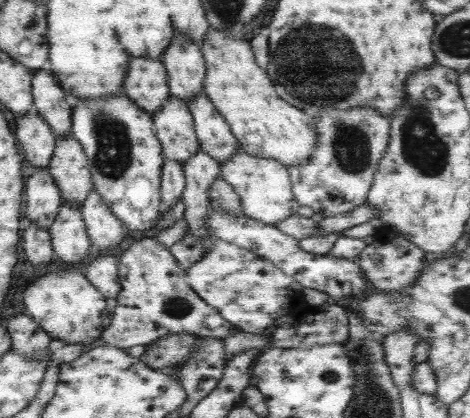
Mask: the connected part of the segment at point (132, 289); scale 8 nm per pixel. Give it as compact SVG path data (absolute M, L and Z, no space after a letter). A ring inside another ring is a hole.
M142 237L139 240L127 240L117 252L117 275L121 291L115 296L116 305L110 319L105 320L101 335L91 344L63 344L52 338L49 342L50 360L56 364L67 363L78 358L86 350L96 345L106 345L117 349L126 349L141 344L145 346L164 335L186 333L198 337L226 338L231 332L239 330L224 320L211 306L208 306L186 283L184 268L175 263L169 249L156 242L156 237Z

